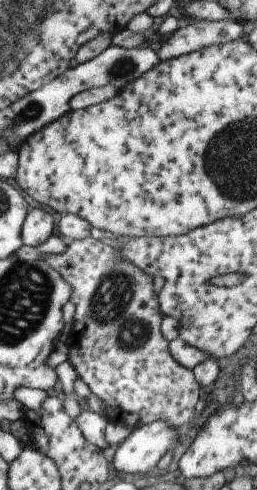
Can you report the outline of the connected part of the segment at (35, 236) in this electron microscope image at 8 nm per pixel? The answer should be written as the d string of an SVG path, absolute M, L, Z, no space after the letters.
M40 207L28 210L26 221L22 226L22 241L24 246L38 247L53 236L54 217Z

